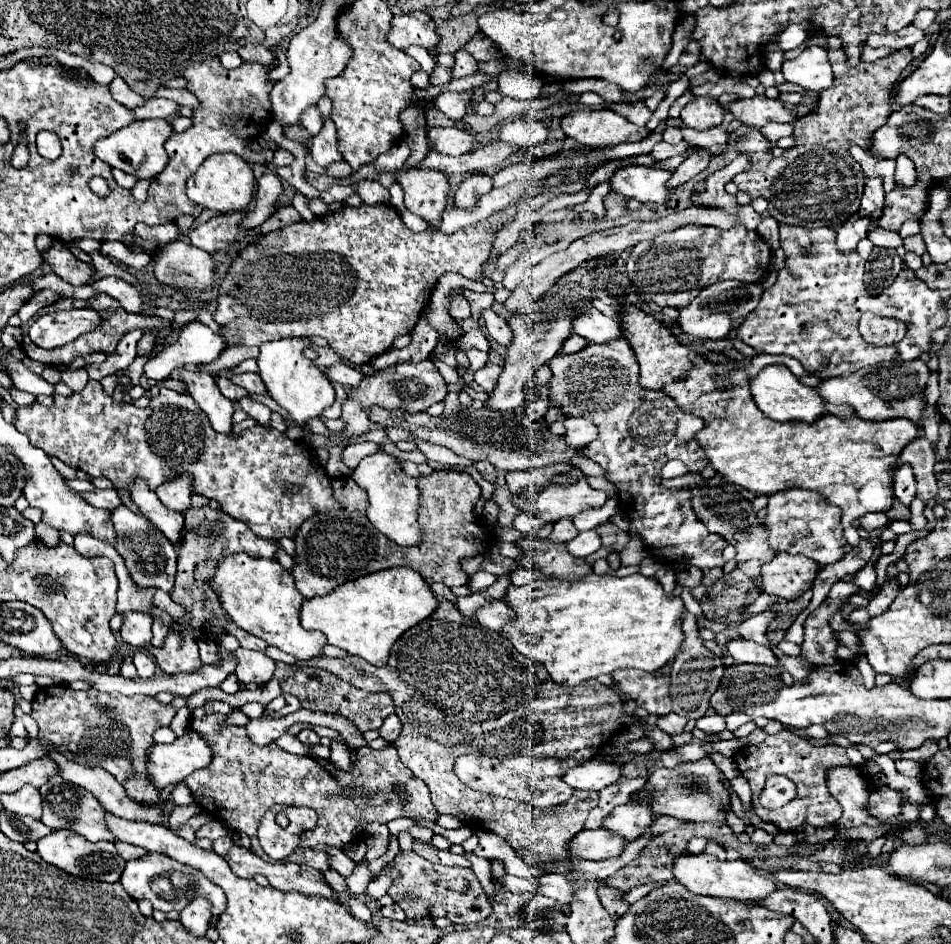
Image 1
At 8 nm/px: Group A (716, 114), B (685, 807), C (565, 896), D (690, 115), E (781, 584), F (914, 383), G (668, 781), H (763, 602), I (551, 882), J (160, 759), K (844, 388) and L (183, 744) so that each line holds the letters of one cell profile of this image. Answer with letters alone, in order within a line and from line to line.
A D
B G
C I
E
F K
H
J L

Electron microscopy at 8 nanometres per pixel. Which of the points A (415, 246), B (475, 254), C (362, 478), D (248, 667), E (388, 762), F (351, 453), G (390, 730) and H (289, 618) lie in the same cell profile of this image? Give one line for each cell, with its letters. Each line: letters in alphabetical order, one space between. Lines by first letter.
A B
C
D
E
F
G
H

